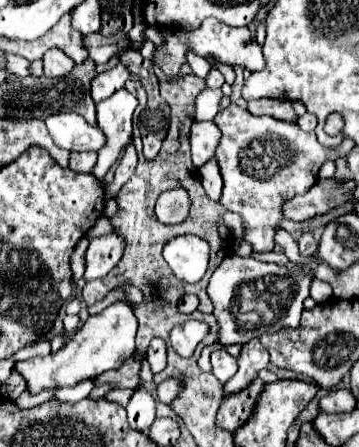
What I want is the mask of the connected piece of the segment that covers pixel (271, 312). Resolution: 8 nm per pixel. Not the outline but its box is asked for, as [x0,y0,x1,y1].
[208,254,314,344]

